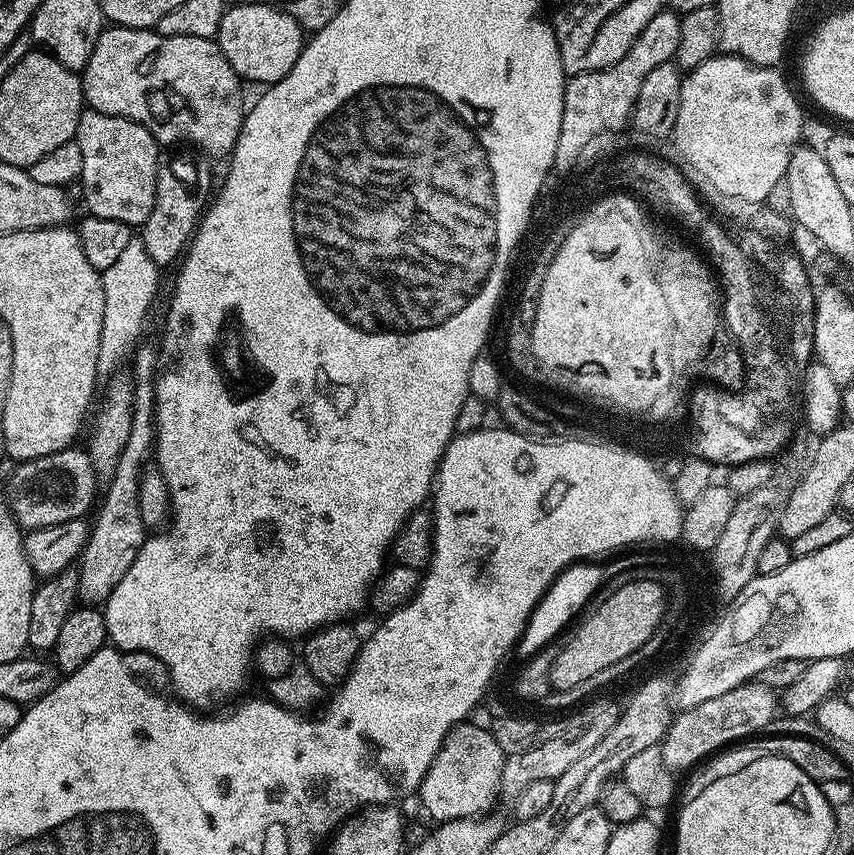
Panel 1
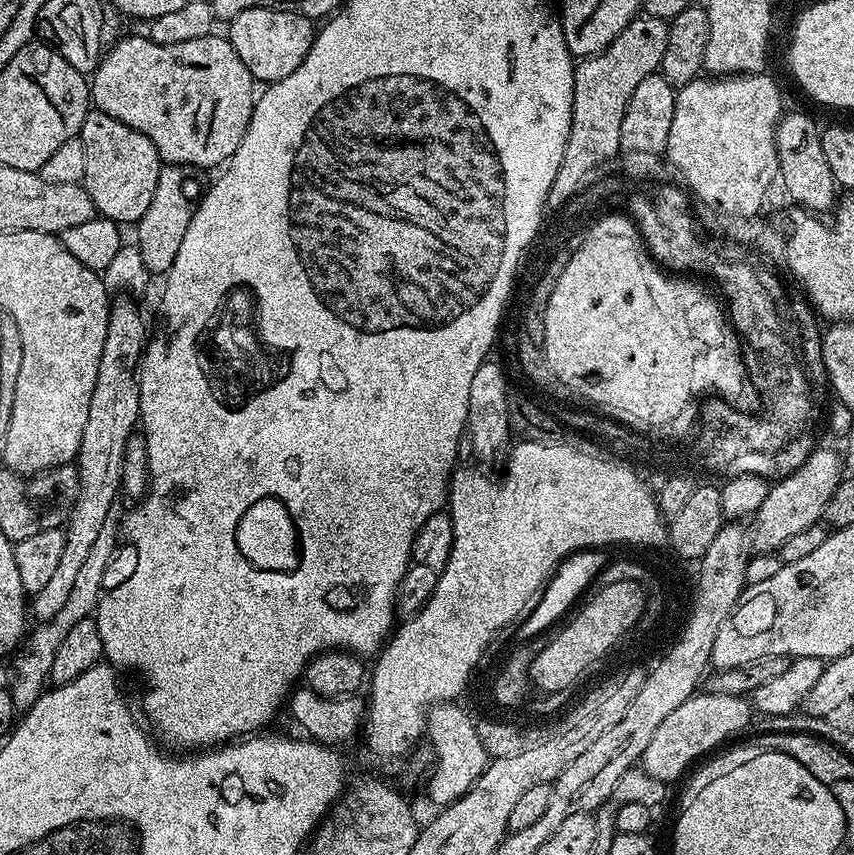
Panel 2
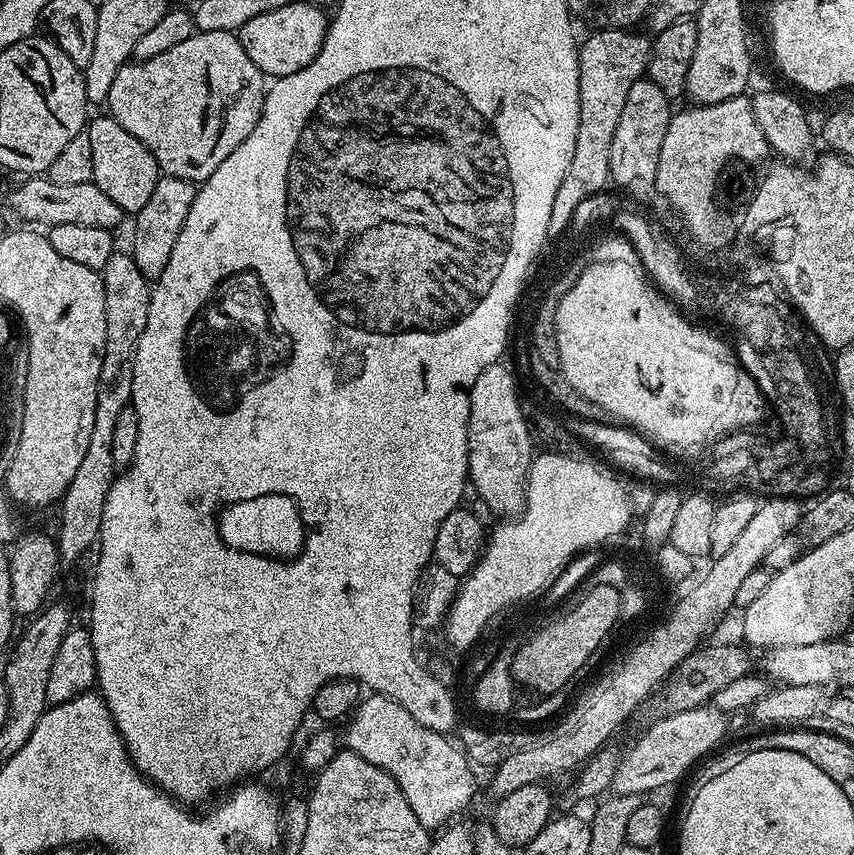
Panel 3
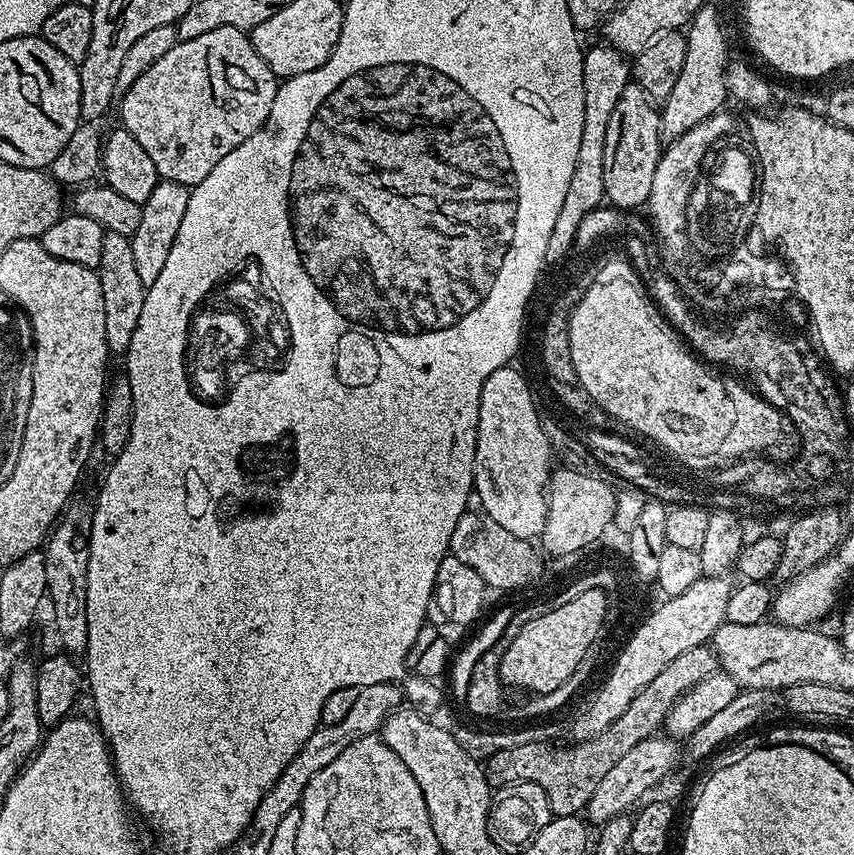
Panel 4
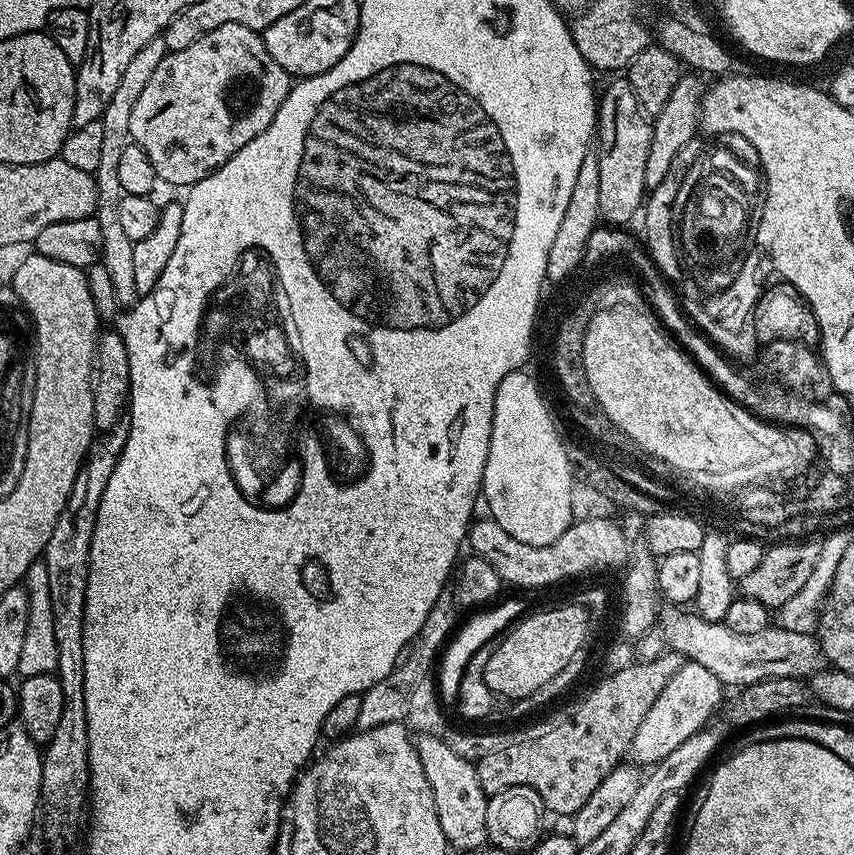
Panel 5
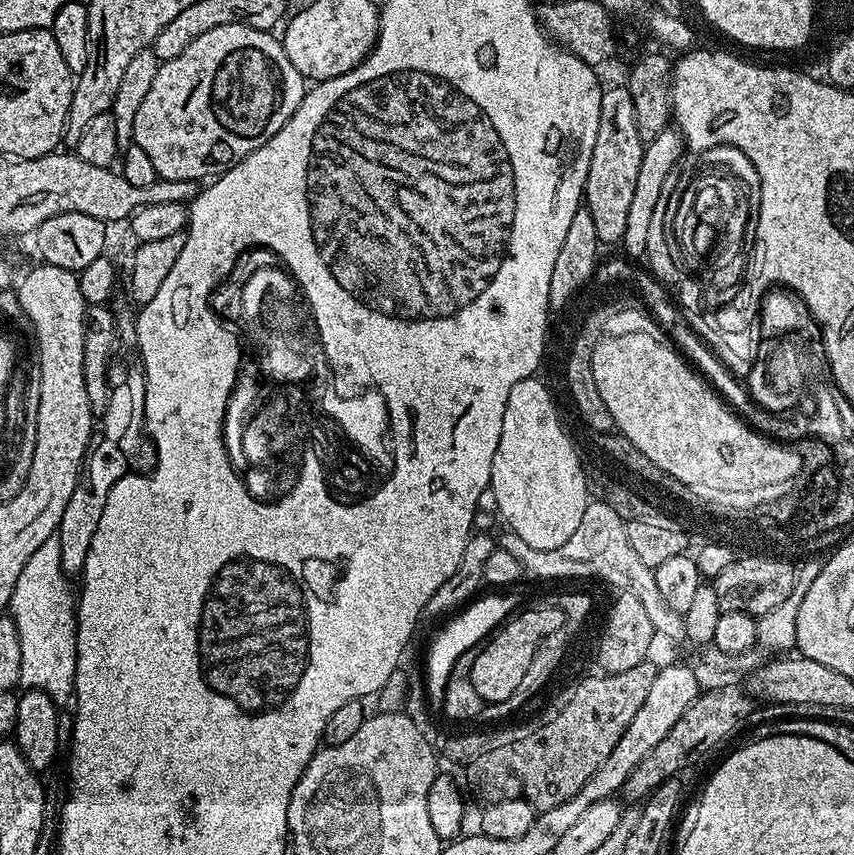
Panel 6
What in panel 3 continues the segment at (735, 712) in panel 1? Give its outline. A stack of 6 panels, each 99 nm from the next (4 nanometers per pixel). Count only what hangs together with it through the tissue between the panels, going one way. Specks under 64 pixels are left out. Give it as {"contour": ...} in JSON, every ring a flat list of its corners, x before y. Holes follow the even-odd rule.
{"contour":[[715,706,691,708,653,719,653,724,633,742,632,749,620,756,620,765,616,767,611,791,617,796,644,796,682,779,684,771,695,760,703,761,713,751,711,748,723,738,724,731,728,728,724,720,727,720,725,713,718,711]]}

